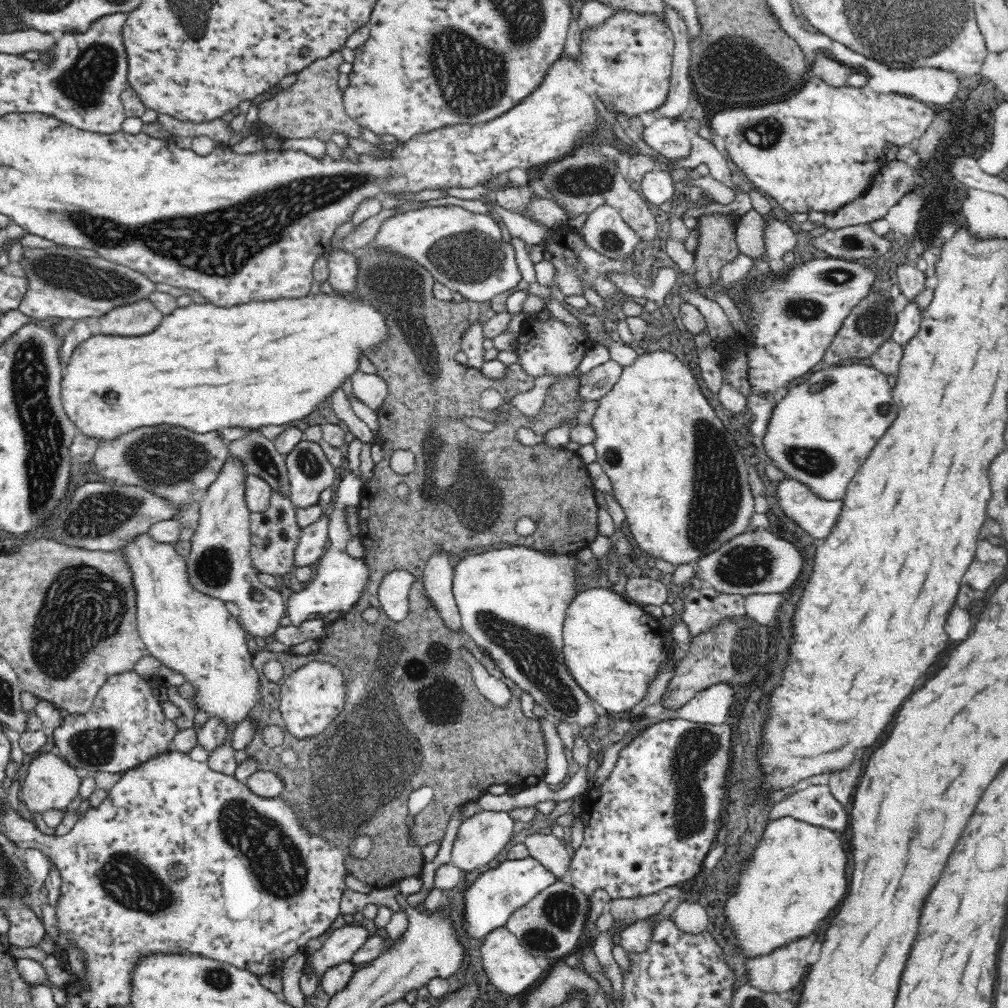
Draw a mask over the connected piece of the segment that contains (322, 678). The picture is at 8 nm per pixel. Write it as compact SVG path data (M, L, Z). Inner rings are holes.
M307 662L296 672L286 675L281 683L281 704L285 724L299 740L316 739L342 714L347 700L347 680L342 669L328 662Z

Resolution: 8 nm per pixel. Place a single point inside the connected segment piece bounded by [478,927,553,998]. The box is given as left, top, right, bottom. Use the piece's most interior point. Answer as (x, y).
(509, 967)

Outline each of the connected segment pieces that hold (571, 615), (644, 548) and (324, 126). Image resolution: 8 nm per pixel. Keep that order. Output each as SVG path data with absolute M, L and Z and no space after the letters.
M596 586L580 592L572 602L563 624L564 653L574 679L607 712L622 714L640 704L652 690L652 684L664 674L672 661L672 646L668 645L666 626L611 588Z
M670 352L644 354L635 366L626 367L612 392L600 398L600 408L592 421L597 429L596 461L610 480L612 494L624 510L626 532L642 556L652 562L688 566L748 530L755 513L754 492L748 481L751 466L741 456L736 438L726 430L688 366Z
M339 50L330 56L320 57L298 72L297 81L292 86L284 88L275 97L259 104L259 133L264 136L273 132L279 134L282 140L318 138L328 141L334 132L359 138L360 127L346 114L343 107L343 91L337 87L337 69L343 62Z

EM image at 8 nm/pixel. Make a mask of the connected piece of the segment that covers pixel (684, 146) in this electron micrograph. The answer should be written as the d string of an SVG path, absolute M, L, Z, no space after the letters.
M662 116L657 117L648 128L642 128L640 140L660 156L673 159L688 154L691 134L680 118Z

